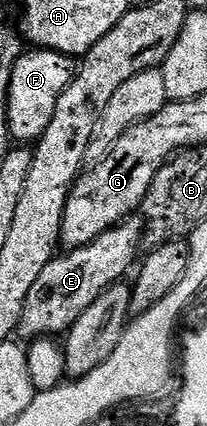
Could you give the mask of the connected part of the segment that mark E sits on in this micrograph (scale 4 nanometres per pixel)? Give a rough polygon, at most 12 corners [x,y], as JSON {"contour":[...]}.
{"contour":[[124,221],[48,259],[18,338],[66,333],[124,278],[137,247]]}

